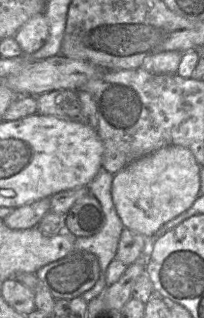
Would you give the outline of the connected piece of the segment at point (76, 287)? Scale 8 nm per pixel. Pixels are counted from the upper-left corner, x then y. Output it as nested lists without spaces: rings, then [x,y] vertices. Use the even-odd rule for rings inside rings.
[[[73,249],[64,258],[45,265],[35,274],[54,299],[70,301],[95,285],[100,265],[93,253]]]

